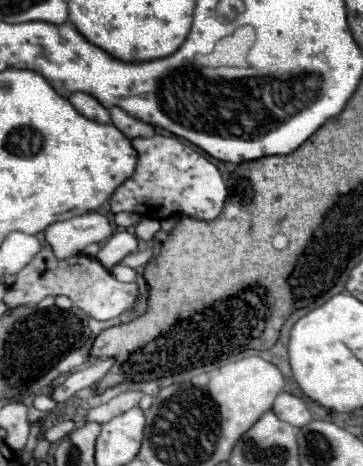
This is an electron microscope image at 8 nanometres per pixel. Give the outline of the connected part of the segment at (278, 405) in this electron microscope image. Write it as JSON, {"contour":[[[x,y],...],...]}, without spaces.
{"contour":[[[282,392],[276,398],[272,410],[276,412],[276,416],[280,416],[280,420],[284,420],[284,422],[288,422],[292,426],[304,426],[304,424],[308,424],[312,420],[310,410],[306,408],[306,404],[298,396],[286,394],[286,392]]]}

